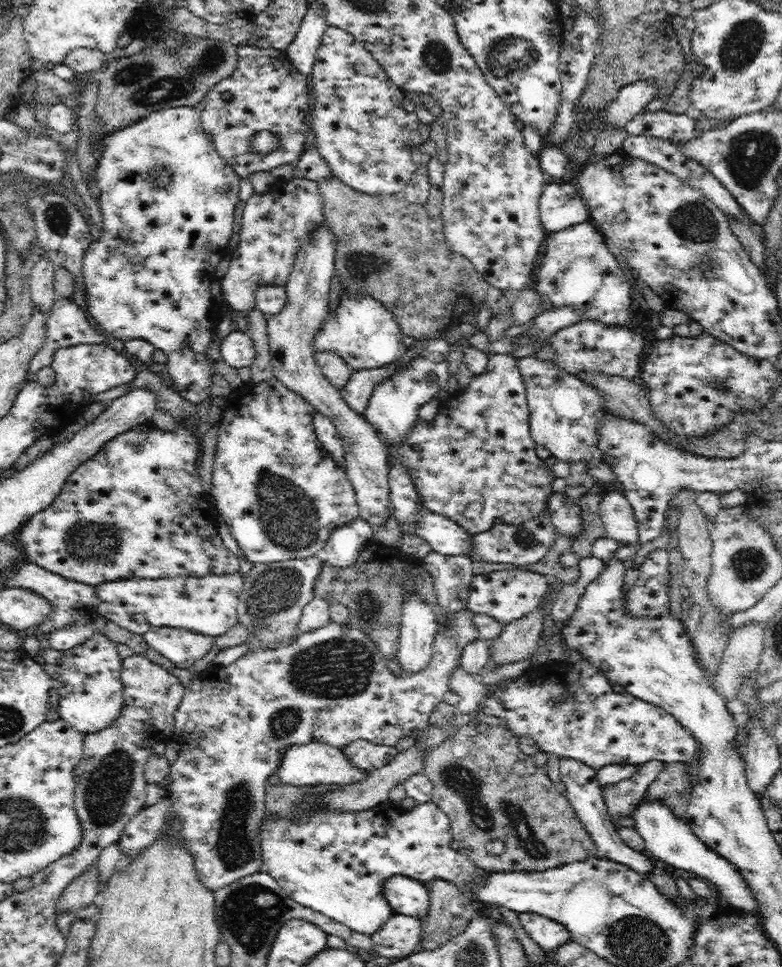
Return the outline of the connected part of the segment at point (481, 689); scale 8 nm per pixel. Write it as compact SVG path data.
M461 666L454 668L454 674L450 676L448 685L450 685L448 690L460 695L460 700L456 705L456 714L470 714L478 711L481 702L497 691L497 685L487 686L480 675L472 676Z

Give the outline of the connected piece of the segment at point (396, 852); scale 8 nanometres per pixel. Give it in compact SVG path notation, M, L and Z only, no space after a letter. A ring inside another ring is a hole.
M322 794L307 796L293 809L294 816L290 820L265 815L259 826L262 864L269 875L274 877L279 888L286 891L292 900L356 932L372 936L394 915L383 893L383 884L390 876L404 875L419 881L444 879L467 891L477 885L486 873L470 859L450 848L453 837L449 819L433 801L418 804L406 811L388 799L371 810L336 813L326 811L320 798Z

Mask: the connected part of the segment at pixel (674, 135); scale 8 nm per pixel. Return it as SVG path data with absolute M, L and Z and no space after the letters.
M664 108L656 111L642 109L624 129L630 135L650 135L672 142L692 140L699 132L696 119L685 113L670 113Z

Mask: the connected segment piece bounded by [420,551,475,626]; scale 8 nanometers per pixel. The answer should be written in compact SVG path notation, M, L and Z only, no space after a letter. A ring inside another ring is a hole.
M434 551L420 564L433 579L436 589L437 622L442 626L456 611L467 608L470 582L474 579L470 556L446 556Z

